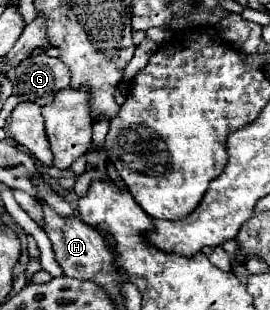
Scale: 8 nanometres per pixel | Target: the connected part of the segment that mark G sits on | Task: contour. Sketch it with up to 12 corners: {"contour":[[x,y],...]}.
{"contour":[[45,52],[17,66],[23,100],[47,106],[69,70]]}

